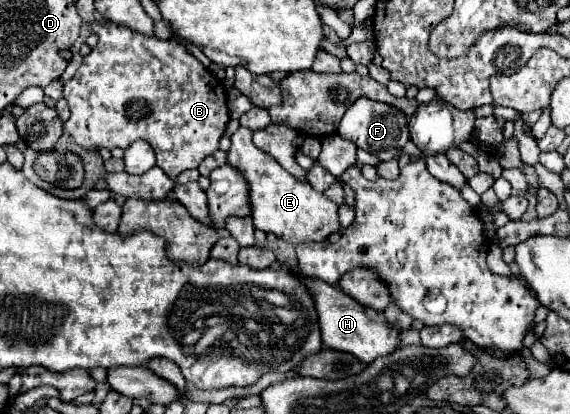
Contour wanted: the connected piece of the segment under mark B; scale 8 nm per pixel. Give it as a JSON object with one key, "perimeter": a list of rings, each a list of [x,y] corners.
{"perimeter":[[[94,22],[90,30],[98,34],[98,44],[88,56],[82,58],[74,78],[64,84],[64,98],[70,108],[70,118],[64,122],[64,130],[78,146],[98,152],[102,148],[128,148],[134,140],[144,138],[156,152],[156,164],[170,178],[176,178],[188,168],[198,168],[202,158],[218,150],[218,140],[222,138],[226,122],[230,120],[222,80],[204,68],[176,40],[146,38],[114,22]]]}

